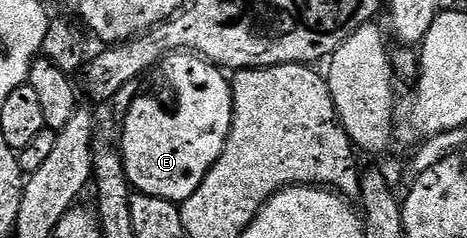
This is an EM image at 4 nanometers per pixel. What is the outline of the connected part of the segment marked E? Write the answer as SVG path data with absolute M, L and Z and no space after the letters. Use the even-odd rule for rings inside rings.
M170 54L161 64L162 70L168 88L175 93L175 111L166 110L155 98L140 96L129 109L127 117L122 119L121 153L132 187L138 193L182 204L189 200L189 196L193 196L193 192L197 192L197 188L201 188L205 176L213 168L213 164L217 164L231 131L235 104L228 75L214 62L208 62L198 54Z

